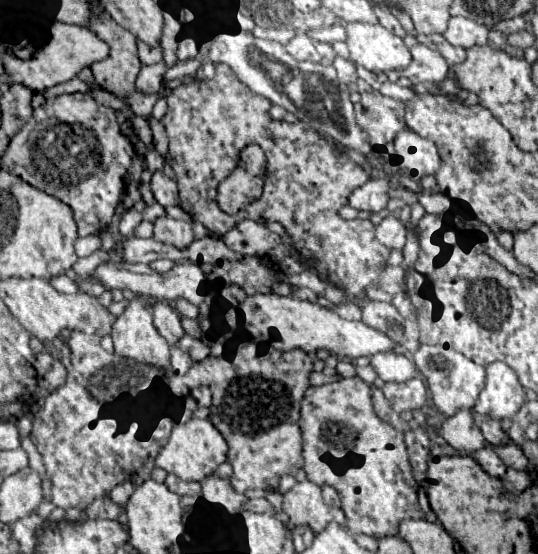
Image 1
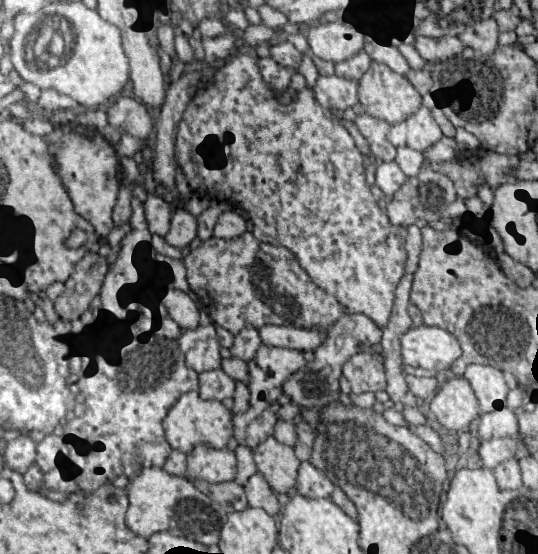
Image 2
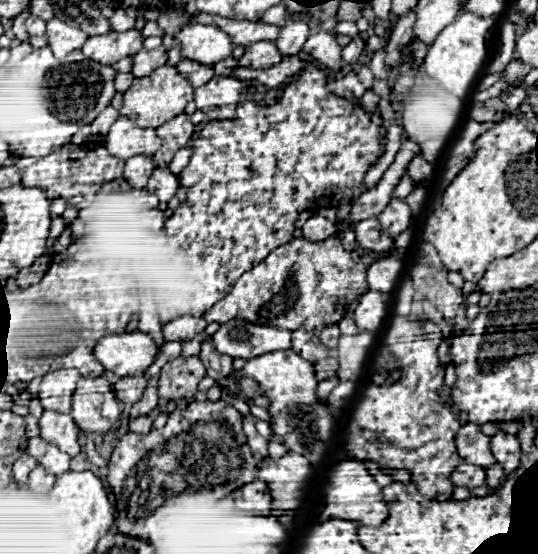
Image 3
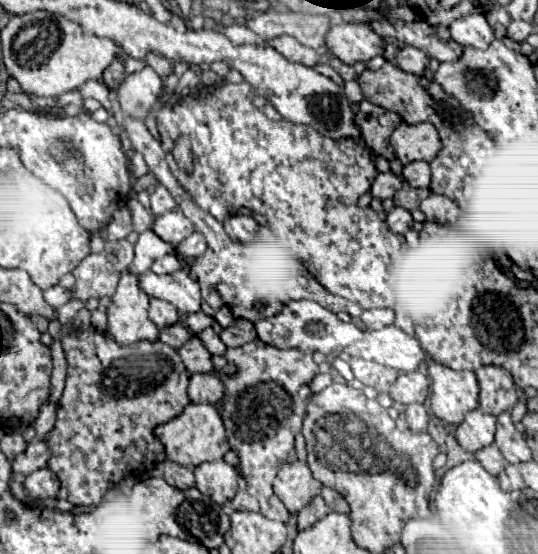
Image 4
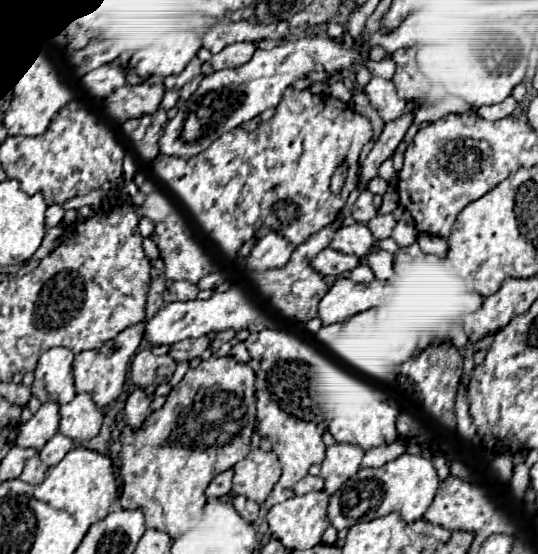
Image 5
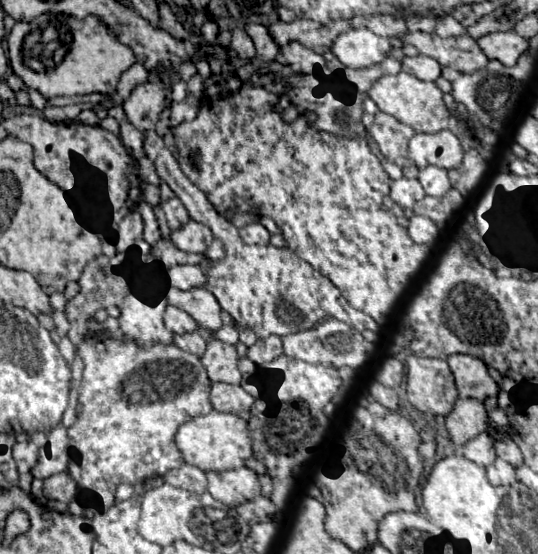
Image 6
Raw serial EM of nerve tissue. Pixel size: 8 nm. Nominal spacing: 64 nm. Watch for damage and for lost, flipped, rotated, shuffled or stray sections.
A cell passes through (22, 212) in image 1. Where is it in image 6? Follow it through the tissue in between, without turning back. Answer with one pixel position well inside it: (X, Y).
(27, 223)

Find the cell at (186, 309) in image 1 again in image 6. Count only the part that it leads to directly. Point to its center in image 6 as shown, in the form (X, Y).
(228, 334)

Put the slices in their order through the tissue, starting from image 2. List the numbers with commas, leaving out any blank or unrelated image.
2, 3, 6, 4, 5, 1

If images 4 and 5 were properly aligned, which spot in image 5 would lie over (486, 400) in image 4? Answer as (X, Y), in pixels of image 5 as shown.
(66, 385)

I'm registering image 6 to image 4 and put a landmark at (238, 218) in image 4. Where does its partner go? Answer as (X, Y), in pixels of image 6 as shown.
(256, 227)

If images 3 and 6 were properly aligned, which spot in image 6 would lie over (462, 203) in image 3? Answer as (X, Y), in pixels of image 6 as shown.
(58, 215)

